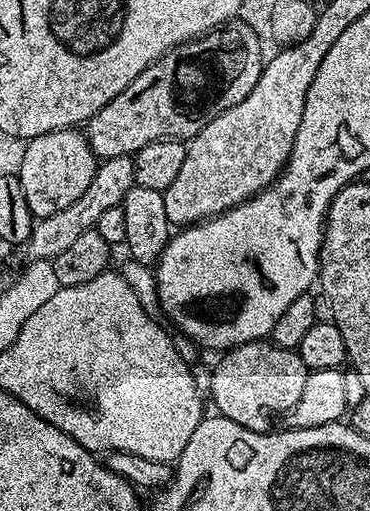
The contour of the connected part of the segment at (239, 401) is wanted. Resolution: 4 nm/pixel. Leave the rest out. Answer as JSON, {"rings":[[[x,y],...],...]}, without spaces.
{"rings":[[[265,339],[237,345],[218,357],[221,358],[209,377],[208,400],[213,400],[220,416],[256,433],[270,432],[273,417],[280,418],[299,403],[311,372],[296,349],[281,349]]]}

